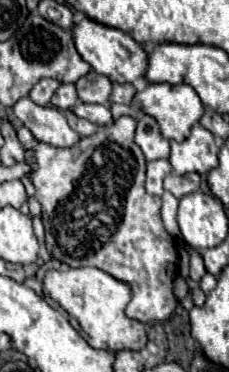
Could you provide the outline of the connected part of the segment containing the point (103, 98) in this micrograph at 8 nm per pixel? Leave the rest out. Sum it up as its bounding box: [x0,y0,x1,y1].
[76,72,112,104]

